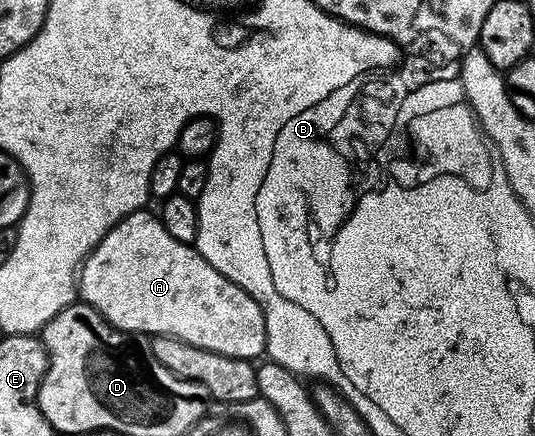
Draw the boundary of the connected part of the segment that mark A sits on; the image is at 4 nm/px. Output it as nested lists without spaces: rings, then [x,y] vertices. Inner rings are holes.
[[[149,210],[140,212],[132,212],[127,214],[109,231],[108,236],[93,249],[87,260],[87,269],[89,273],[83,276],[83,287],[80,289],[79,296],[82,301],[100,314],[104,320],[111,322],[115,327],[121,328],[124,332],[136,332],[138,334],[148,334],[150,337],[155,336],[178,336],[180,340],[186,340],[191,346],[199,346],[205,348],[209,352],[218,352],[224,356],[234,356],[240,360],[250,362],[256,361],[257,355],[262,355],[265,352],[265,315],[263,310],[257,305],[257,300],[251,294],[247,294],[242,285],[235,279],[228,280],[223,273],[214,266],[208,259],[198,254],[196,247],[193,244],[184,244],[179,242],[179,238],[171,238],[171,234],[167,234],[167,230],[163,227],[160,219],[156,215],[153,216]]]

